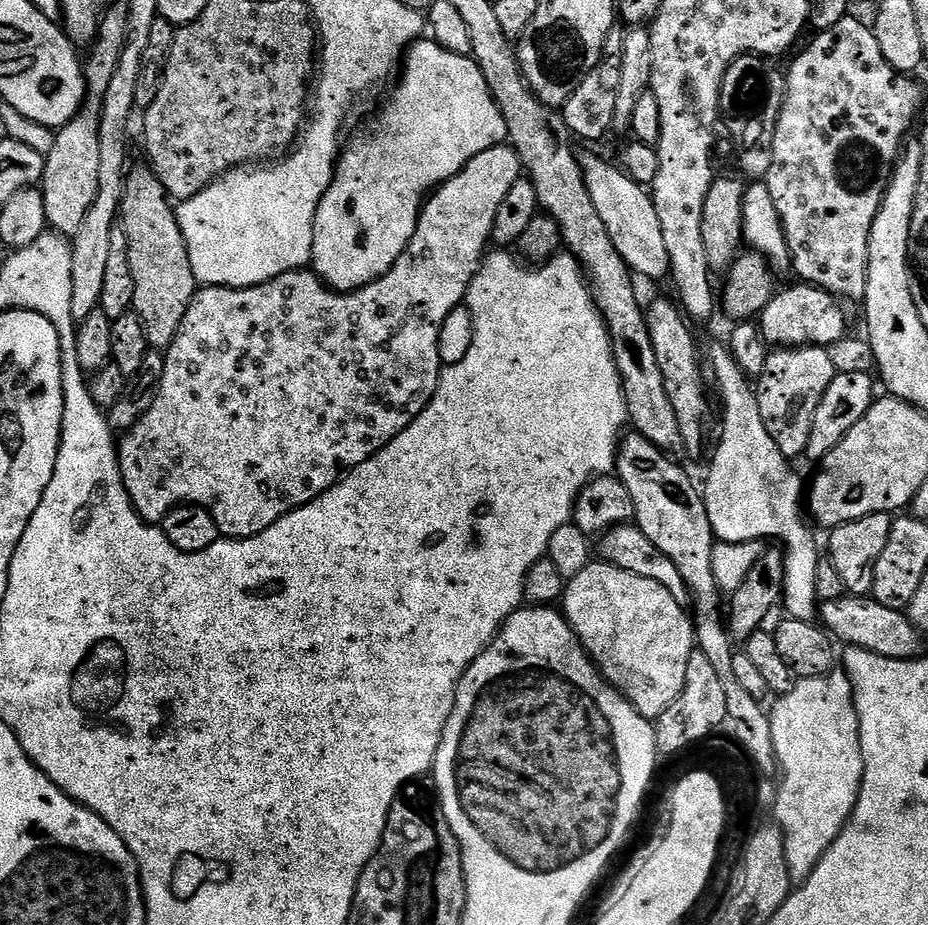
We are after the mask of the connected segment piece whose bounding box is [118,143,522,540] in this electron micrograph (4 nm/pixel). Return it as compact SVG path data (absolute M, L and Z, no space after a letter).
M507 143L495 144L490 150L482 150L482 154L470 158L461 172L454 174L454 178L440 185L425 199L414 234L406 250L402 250L398 262L394 262L394 266L390 266L390 270L382 274L382 278L355 288L352 292L337 292L336 289L329 288L311 270L287 272L270 282L249 288L201 287L193 298L192 305L186 310L186 318L182 318L182 326L178 326L178 334L172 339L172 345L164 352L164 373L150 410L146 410L142 419L123 433L118 444L120 473L132 504L136 507L137 516L156 526L181 504L197 504L214 518L221 537L245 540L262 534L262 530L274 526L278 518L306 506L306 502L318 498L328 488L333 488L348 469L366 462L366 458L370 458L378 450L382 450L382 446L402 434L402 430L406 430L406 426L410 426L410 422L414 422L414 418L418 418L418 414L426 410L430 398L434 398L438 390L442 371L438 334L442 330L442 322L446 322L446 314L450 314L450 310L465 303L470 282L479 272L489 247L498 205L502 203L502 198L506 198L510 186L521 179L520 159Z

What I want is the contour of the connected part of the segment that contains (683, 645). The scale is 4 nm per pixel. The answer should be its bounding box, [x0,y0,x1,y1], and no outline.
[562,562,697,722]

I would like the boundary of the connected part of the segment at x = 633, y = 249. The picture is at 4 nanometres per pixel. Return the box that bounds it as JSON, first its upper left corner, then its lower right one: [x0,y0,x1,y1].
[582,156,670,280]

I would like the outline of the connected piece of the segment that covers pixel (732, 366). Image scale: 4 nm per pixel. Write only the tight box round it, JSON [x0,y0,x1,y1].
[702,343,822,621]

